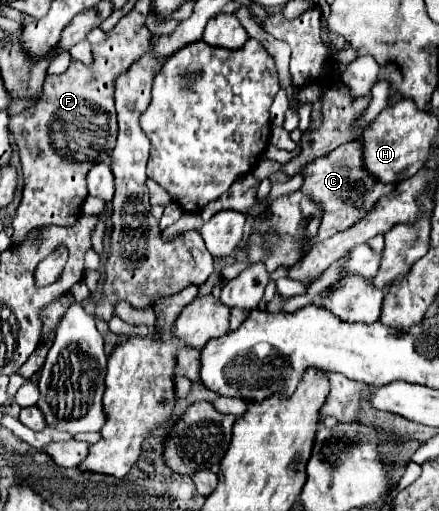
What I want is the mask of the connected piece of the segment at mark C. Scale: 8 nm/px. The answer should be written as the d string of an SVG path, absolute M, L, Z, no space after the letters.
M351 142L351 144L343 144L337 150L333 150L329 156L321 158L321 160L313 160L313 164L309 164L309 168L305 168L305 172L301 172L305 176L305 184L303 184L303 192L313 196L313 200L317 200L323 208L325 208L325 216L321 218L321 226L319 226L319 234L303 244L303 252L307 252L311 248L313 242L317 240L325 240L329 236L333 236L335 232L347 230L349 226L357 224L361 220L361 216L365 216L375 202L381 196L387 196L389 192L393 192L393 184L377 184L375 180L369 180L369 176L361 176L361 144L359 142Z

